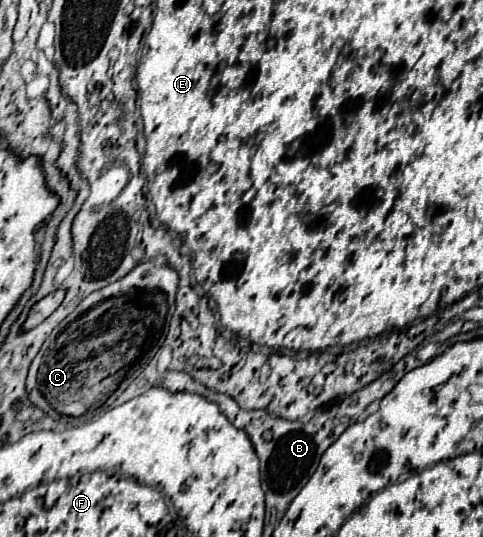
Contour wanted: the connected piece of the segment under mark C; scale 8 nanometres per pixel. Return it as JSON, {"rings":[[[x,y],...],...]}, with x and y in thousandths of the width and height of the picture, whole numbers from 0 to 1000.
{"rings":[[[315,486],[290,490],[269,505],[257,520],[219,531],[207,542],[186,546],[91,635],[83,657],[62,680],[54,728],[79,762],[99,769],[108,780],[124,784],[128,777],[170,777],[199,762],[207,762],[219,743],[261,709],[277,691],[290,687],[294,676],[315,665],[344,620],[352,594],[360,587],[360,557],[364,557],[364,534],[369,534],[369,508],[360,501],[323,497]]]}

